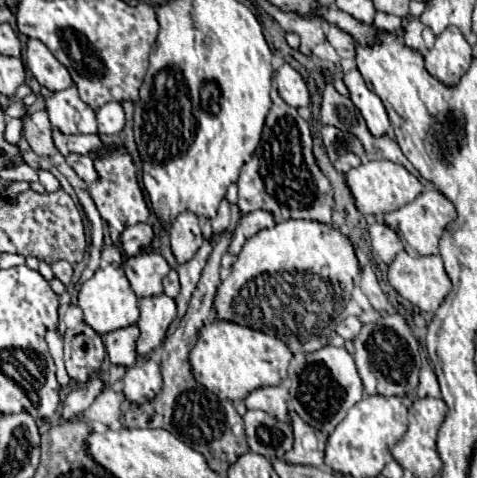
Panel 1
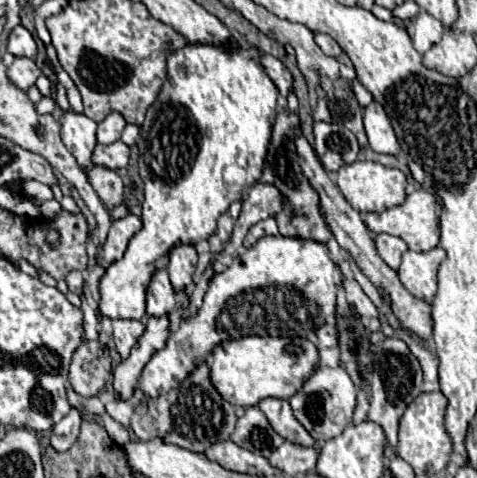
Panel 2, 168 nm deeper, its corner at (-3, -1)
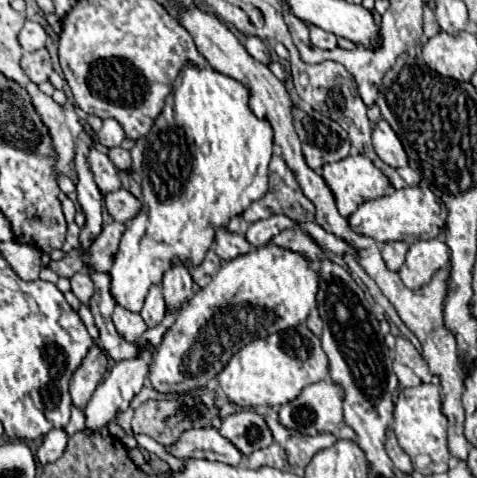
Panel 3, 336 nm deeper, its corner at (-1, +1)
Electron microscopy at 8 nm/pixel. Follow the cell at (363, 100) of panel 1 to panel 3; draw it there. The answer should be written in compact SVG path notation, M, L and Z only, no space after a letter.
M380 120L372 130L372 144L376 148L376 154L392 168L404 168L408 166L408 154L404 146L400 144L400 138L390 128L386 120Z

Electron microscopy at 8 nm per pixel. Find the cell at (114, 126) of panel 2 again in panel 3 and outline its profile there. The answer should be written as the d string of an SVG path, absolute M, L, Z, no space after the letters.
M112 118L104 120L104 126L102 130L98 132L98 140L100 144L104 144L106 148L114 148L114 146L120 146L122 140L124 140L124 130L120 128L120 124Z

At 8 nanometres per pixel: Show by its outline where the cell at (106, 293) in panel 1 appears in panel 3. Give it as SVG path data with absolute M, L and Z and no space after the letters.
M186 66L182 68L182 72L178 74L176 82L174 82L174 90L172 94L166 98L166 106L162 110L162 114L156 118L150 134L146 136L146 152L144 152L144 164L142 164L142 204L144 208L140 210L140 214L136 218L130 220L130 224L126 226L126 232L120 240L120 250L114 258L114 266L110 270L110 278L112 278L112 296L116 298L116 302L132 312L140 312L142 310L142 304L144 304L144 298L150 290L150 286L154 284L160 284L162 282L162 276L166 270L170 270L176 262L190 262L194 266L202 264L208 248L212 246L214 242L214 236L216 236L216 230L218 228L226 228L230 218L234 216L240 216L252 202L260 200L266 190L268 190L268 162L272 158L272 126L266 122L266 120L260 120L252 114L250 106L248 106L248 90L244 88L244 84L240 84L238 80L234 78L228 78L220 72L214 72L212 68L196 68L196 66Z

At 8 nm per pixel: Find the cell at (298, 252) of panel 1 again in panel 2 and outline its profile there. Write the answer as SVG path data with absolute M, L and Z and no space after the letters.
M262 236L252 248L242 250L232 266L228 266L226 272L218 274L204 296L204 304L200 312L184 320L176 332L170 334L168 344L164 350L158 350L150 362L144 366L138 388L146 396L160 396L162 392L168 392L176 388L190 370L198 362L210 360L212 348L218 342L230 340L230 338L242 338L242 336L300 336L308 338L312 332L316 332L320 326L326 324L328 316L336 312L336 294L342 286L342 272L338 264L330 258L330 250L324 242L316 240L304 240L304 238L290 238L290 236Z

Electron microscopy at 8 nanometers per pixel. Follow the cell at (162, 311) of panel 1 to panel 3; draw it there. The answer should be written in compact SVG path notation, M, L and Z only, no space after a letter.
M138 342L140 348L142 348L142 354L138 358L132 358L132 360L124 360L124 362L116 362L112 366L112 370L108 372L108 376L104 378L104 382L98 384L92 400L88 402L86 410L84 410L84 416L86 416L86 430L88 432L98 432L102 428L106 428L120 412L124 412L130 404L130 400L142 390L144 386L144 380L148 376L148 364L150 364L150 348L142 342Z

